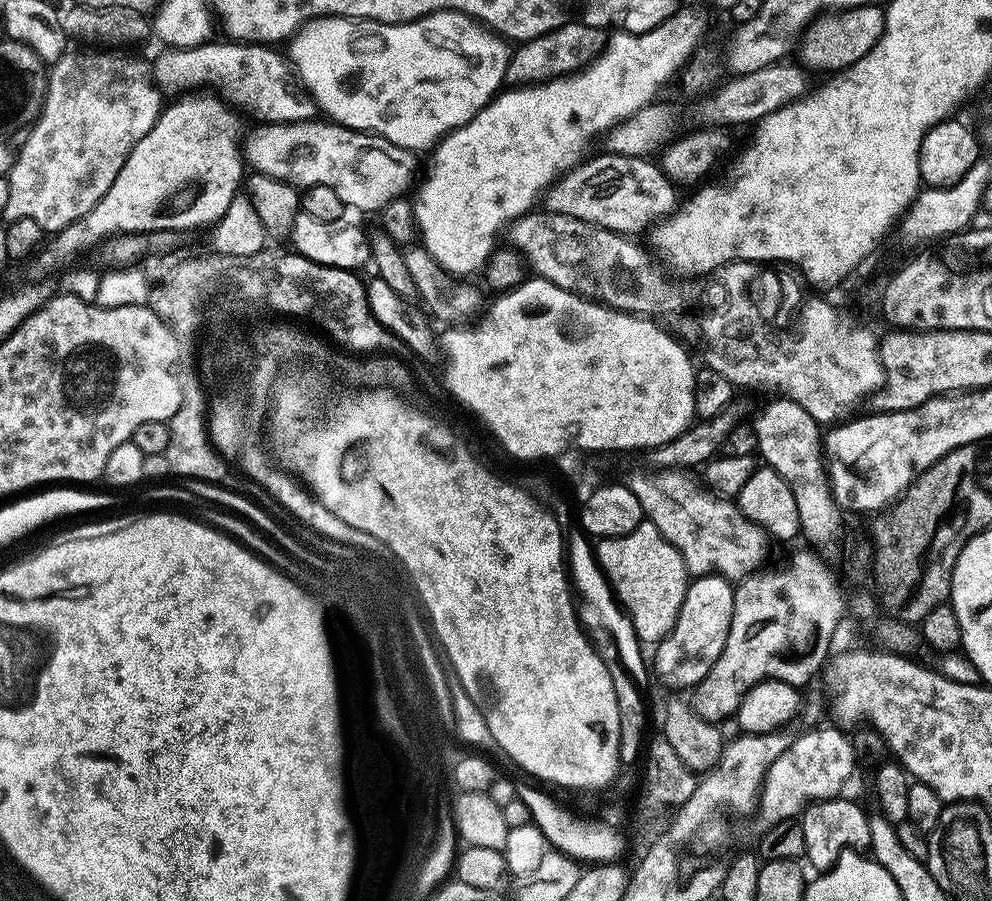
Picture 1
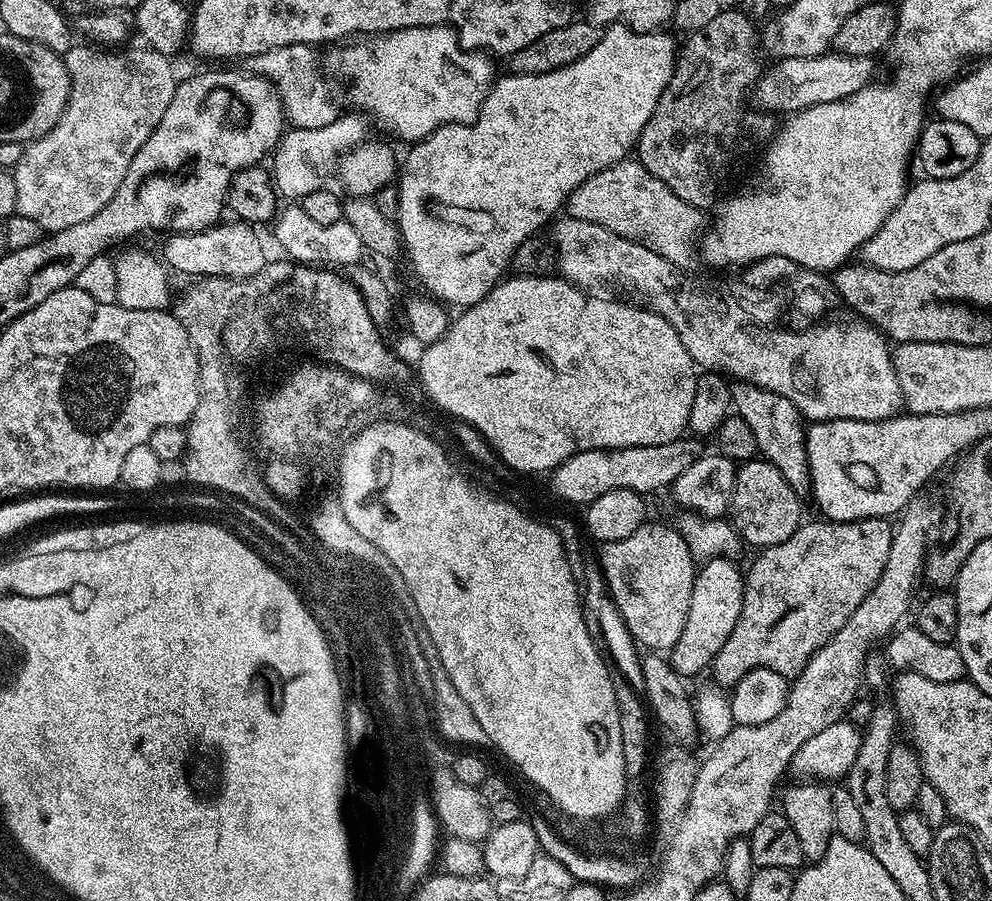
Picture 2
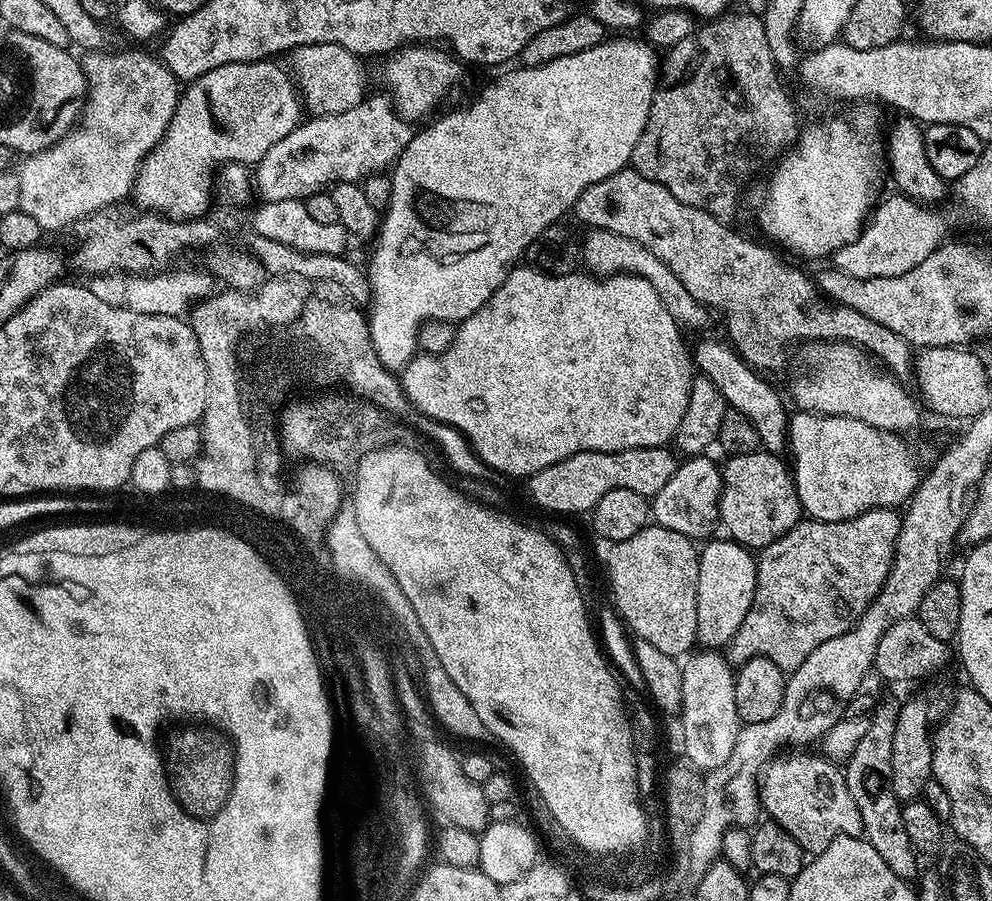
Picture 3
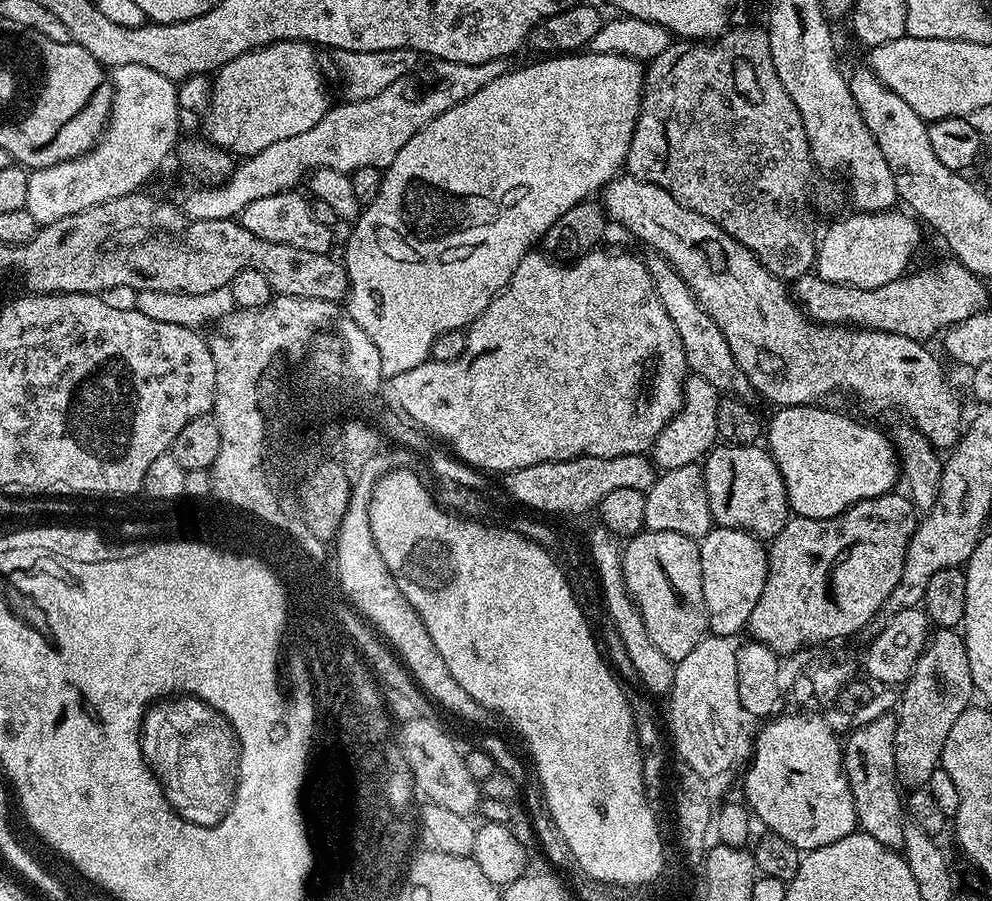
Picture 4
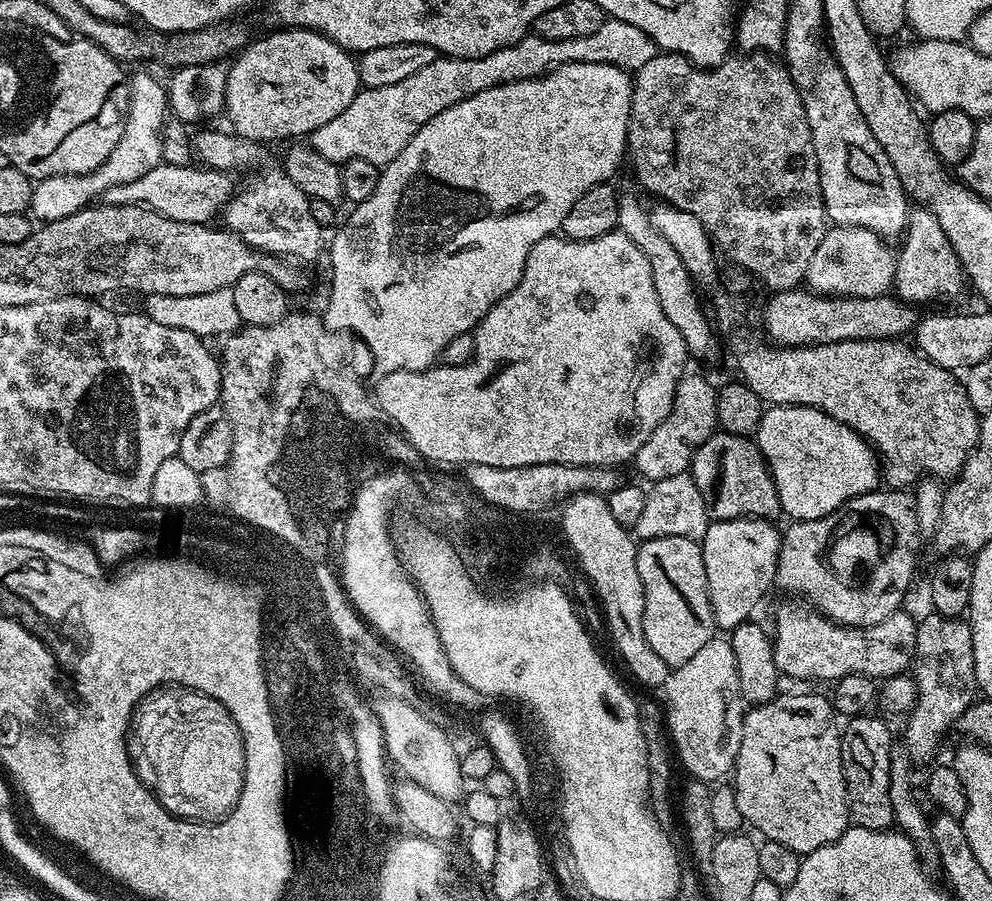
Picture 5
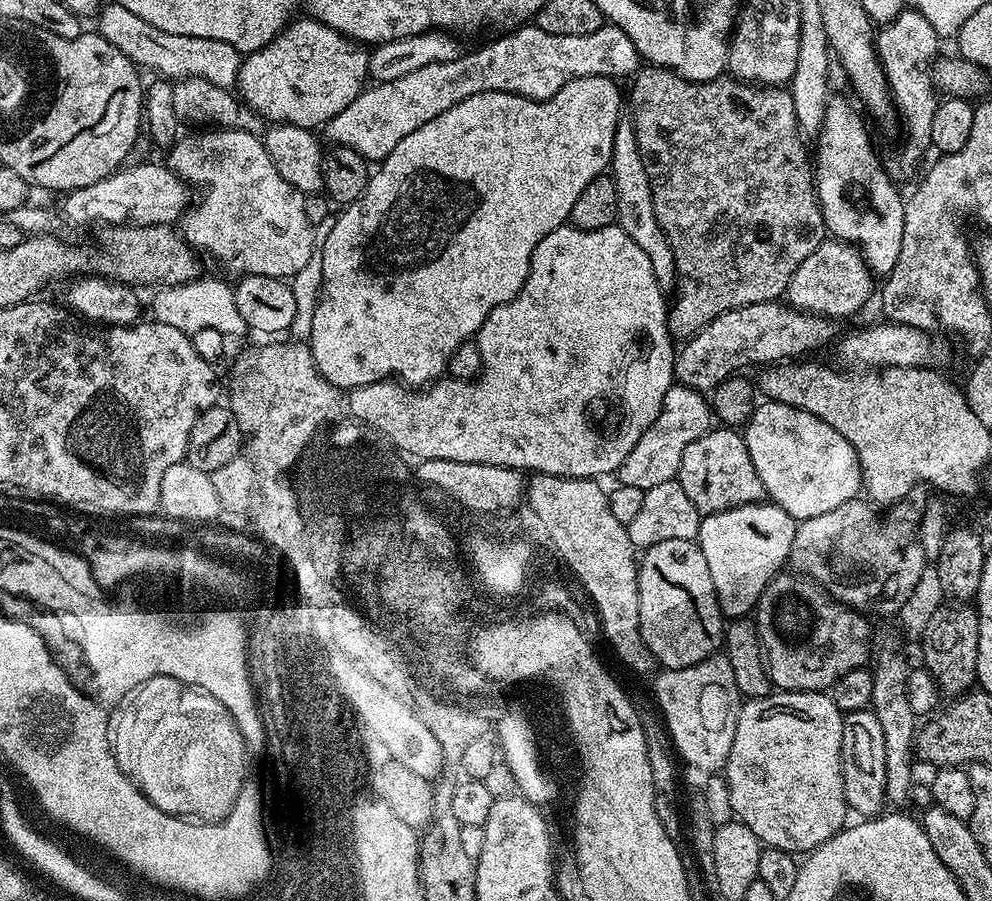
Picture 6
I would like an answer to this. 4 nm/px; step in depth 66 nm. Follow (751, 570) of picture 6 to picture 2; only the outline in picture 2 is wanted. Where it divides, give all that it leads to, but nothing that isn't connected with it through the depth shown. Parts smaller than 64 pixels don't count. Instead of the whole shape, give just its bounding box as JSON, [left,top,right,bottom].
[670,558,744,678]

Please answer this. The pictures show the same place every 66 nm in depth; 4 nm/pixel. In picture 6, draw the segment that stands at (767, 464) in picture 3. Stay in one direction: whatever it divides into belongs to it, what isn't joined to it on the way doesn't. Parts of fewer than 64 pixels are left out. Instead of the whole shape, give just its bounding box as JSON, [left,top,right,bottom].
[678,426,766,516]

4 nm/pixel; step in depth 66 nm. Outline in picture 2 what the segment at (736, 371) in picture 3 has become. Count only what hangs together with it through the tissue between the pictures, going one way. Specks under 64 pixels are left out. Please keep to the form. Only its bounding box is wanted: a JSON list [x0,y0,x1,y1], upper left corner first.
[730,382,812,497]

